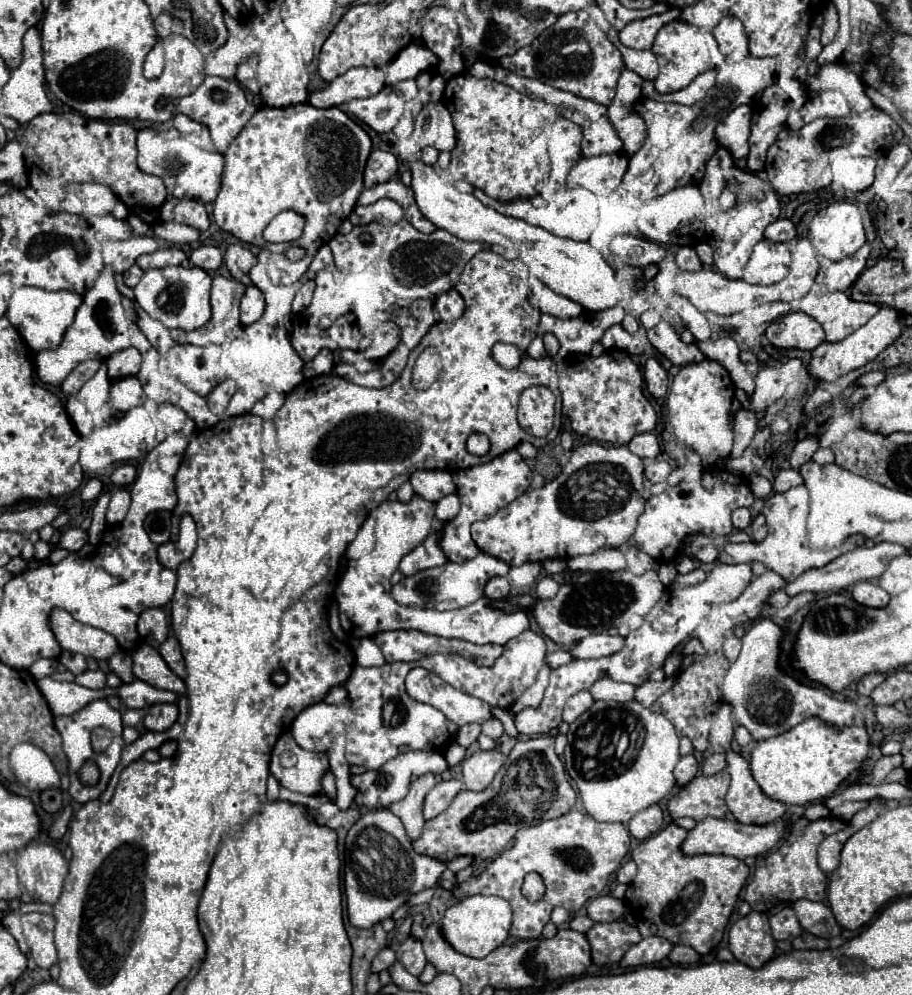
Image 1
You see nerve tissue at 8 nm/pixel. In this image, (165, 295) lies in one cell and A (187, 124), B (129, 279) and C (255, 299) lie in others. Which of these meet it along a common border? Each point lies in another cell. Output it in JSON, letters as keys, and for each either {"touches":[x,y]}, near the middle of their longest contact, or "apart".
{"A":"apart","B":{"touches":[139,280]},"C":"apart"}

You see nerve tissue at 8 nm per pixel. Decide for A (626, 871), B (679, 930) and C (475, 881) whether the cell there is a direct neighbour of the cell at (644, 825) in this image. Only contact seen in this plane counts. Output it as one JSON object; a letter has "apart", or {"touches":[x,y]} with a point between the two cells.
{"A":"apart","B":{"touches":[652,834]},"C":{"touches":[629,833]}}

